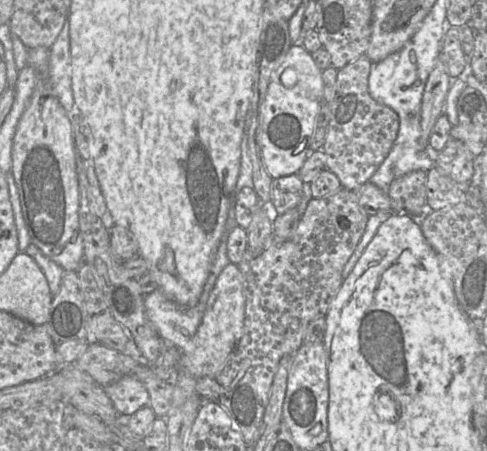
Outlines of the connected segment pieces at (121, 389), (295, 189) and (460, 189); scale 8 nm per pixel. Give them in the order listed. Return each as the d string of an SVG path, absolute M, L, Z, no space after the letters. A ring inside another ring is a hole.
M124 376L119 381L104 387L104 391L121 416L131 416L149 405L145 386L136 378Z
M298 174L272 180L271 203L278 215L296 208L301 201L304 183Z
M435 168L427 172L426 203L427 209L437 211L448 206L466 203L469 185L459 185Z

